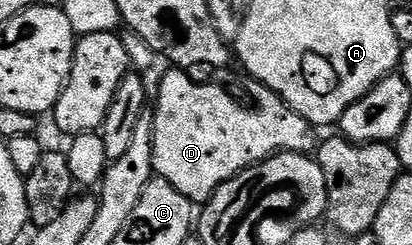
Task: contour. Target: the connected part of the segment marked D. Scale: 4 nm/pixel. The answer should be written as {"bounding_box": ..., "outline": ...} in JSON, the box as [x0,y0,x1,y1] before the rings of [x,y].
{"bounding_box":[152,67,315,203],"outline":[[[178,67],[167,68],[158,85],[158,106],[152,109],[154,115],[154,171],[163,177],[180,195],[195,203],[209,201],[211,195],[228,179],[268,160],[276,153],[313,154],[315,126],[309,125],[295,109],[288,107],[273,93],[263,88],[262,101],[255,105],[241,105],[232,94],[218,85],[197,85],[189,72]]]}

